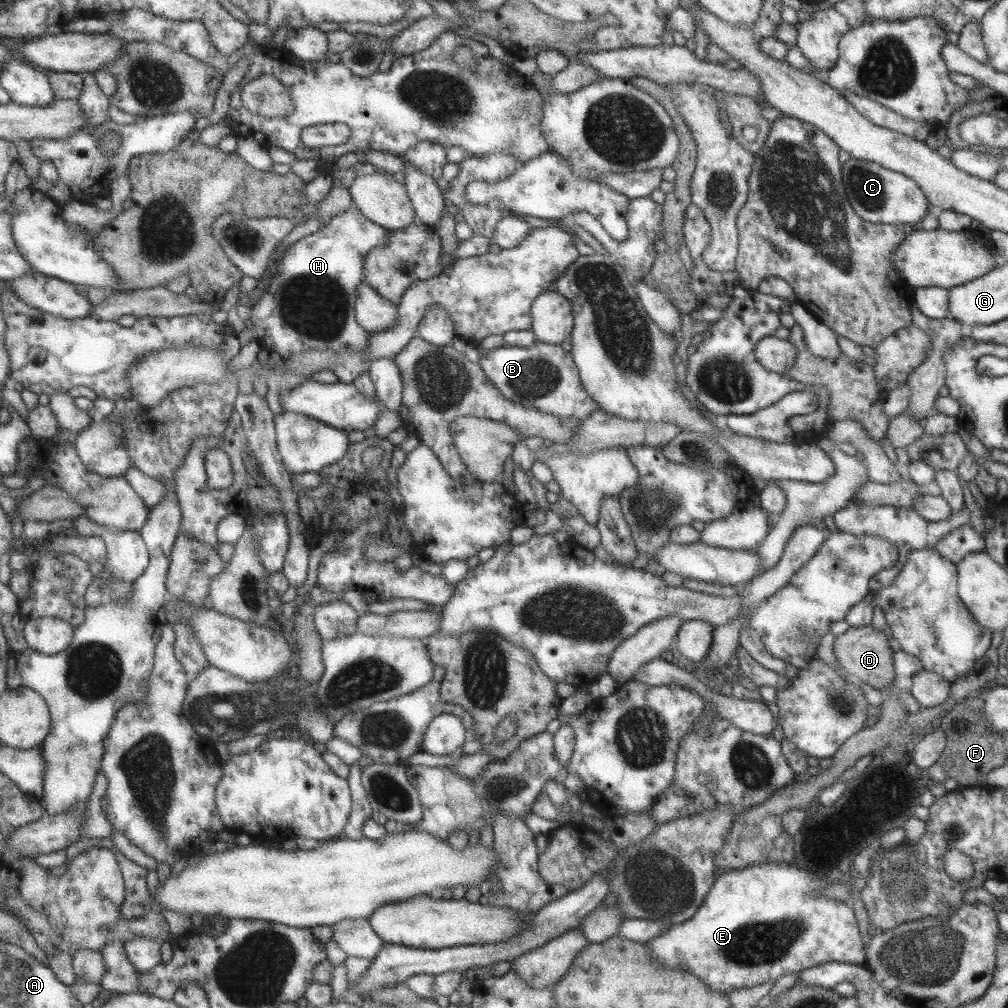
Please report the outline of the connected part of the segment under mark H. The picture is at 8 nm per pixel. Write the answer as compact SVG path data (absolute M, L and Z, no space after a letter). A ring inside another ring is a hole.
M354 205L347 210L332 216L317 232L313 232L289 245L279 260L275 274L261 298L251 306L250 321L255 338L267 352L276 352L283 360L312 350L329 350L336 356L328 366L335 374L338 383L350 384L359 373L367 373L370 362L362 357L362 352L369 342L369 334L354 318L355 291L362 276L360 259L371 248L388 241L393 230L387 230L367 220Z

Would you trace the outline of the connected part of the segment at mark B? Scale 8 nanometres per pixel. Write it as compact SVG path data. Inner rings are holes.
M534 342L529 348L503 345L490 351L482 351L479 344L473 344L478 351L478 364L483 374L495 389L514 404L525 408L534 408L541 412L557 415L559 420L572 418L585 420L598 406L591 400L591 396L585 392L578 377L578 370L573 362L570 352L561 349L559 344L545 344Z

